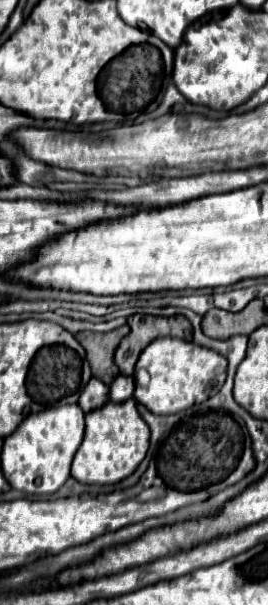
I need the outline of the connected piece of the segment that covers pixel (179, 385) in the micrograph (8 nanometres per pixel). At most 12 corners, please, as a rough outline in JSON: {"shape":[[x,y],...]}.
{"shape":[[159,337],[137,369],[135,401],[173,415],[221,391],[227,359]]}

